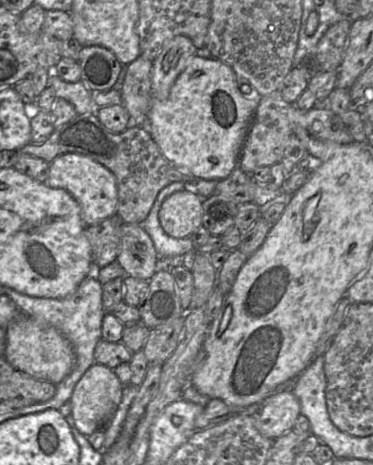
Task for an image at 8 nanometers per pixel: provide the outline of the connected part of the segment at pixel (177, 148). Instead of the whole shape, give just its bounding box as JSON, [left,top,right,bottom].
[141,56,262,180]

